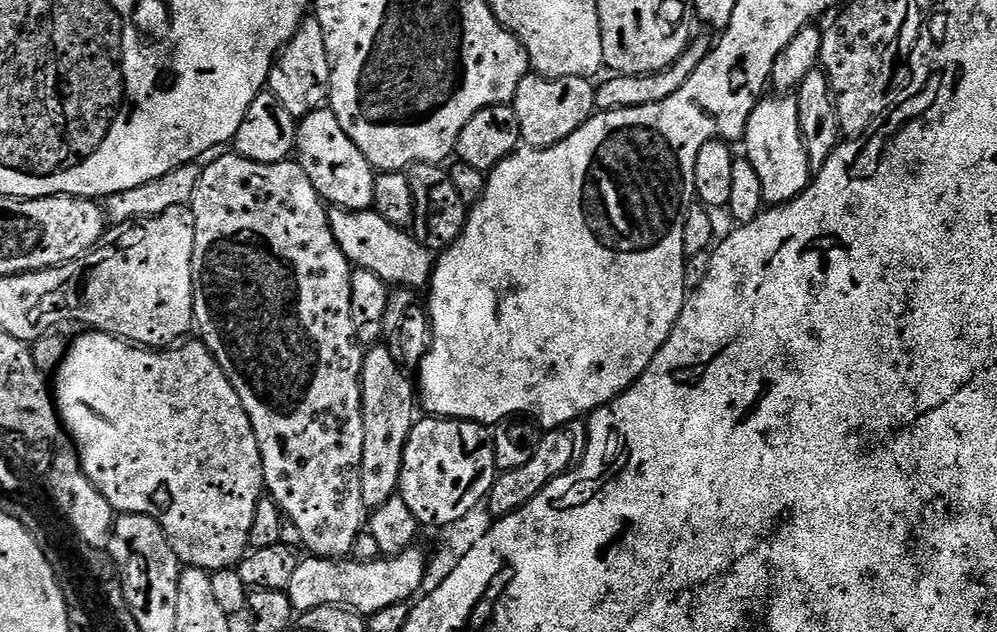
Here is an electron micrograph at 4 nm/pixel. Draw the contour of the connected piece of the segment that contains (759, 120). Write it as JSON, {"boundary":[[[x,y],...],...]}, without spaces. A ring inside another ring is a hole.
{"boundary":[[[780,94],[777,100],[761,99],[756,109],[750,114],[748,125],[744,131],[743,147],[776,148],[768,152],[764,160],[776,167],[776,173],[764,172],[761,175],[761,190],[769,205],[787,204],[796,199],[810,183],[807,146],[800,133],[799,102],[792,94]],[[788,168],[796,168],[796,172],[788,172]]]}

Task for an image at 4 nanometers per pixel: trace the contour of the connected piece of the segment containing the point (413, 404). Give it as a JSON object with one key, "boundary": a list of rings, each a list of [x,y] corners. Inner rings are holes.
{"boundary":[[[372,346],[364,353],[364,365],[360,375],[362,416],[366,426],[366,442],[362,446],[362,498],[369,509],[380,508],[400,487],[402,462],[410,430],[418,419],[418,388],[408,381],[400,369],[394,352],[387,346]]]}

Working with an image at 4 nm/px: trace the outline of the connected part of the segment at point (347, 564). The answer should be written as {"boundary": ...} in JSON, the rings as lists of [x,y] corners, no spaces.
{"boundary":[[[418,546],[387,558],[360,562],[357,558],[331,560],[308,556],[301,559],[286,589],[295,611],[306,612],[322,605],[342,605],[363,614],[375,614],[386,606],[413,599],[420,591],[428,561]]]}

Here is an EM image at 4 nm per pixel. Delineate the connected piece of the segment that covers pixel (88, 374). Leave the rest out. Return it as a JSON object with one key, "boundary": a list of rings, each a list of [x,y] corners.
{"boundary":[[[88,330],[85,336],[65,353],[64,359],[55,369],[56,388],[54,384],[54,403],[56,411],[66,432],[72,435],[77,444],[78,455],[84,473],[90,482],[103,494],[106,502],[110,502],[113,513],[130,516],[149,516],[164,528],[166,538],[173,547],[174,554],[185,567],[200,568],[207,572],[233,569],[239,565],[250,548],[252,527],[258,502],[265,495],[264,463],[260,457],[258,438],[254,434],[254,426],[242,406],[242,398],[234,390],[228,376],[220,368],[209,350],[202,342],[168,346],[163,350],[153,350],[137,346],[129,341],[121,340],[103,330]]]}

